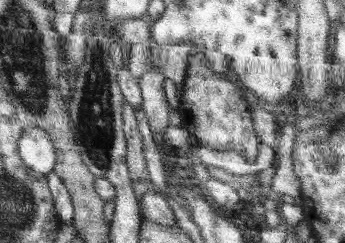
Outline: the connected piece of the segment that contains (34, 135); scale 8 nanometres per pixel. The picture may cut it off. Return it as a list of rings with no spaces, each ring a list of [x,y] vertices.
[[[26,126],[20,139],[19,152],[27,165],[37,173],[46,175],[53,172],[57,156],[51,138],[42,128]]]

